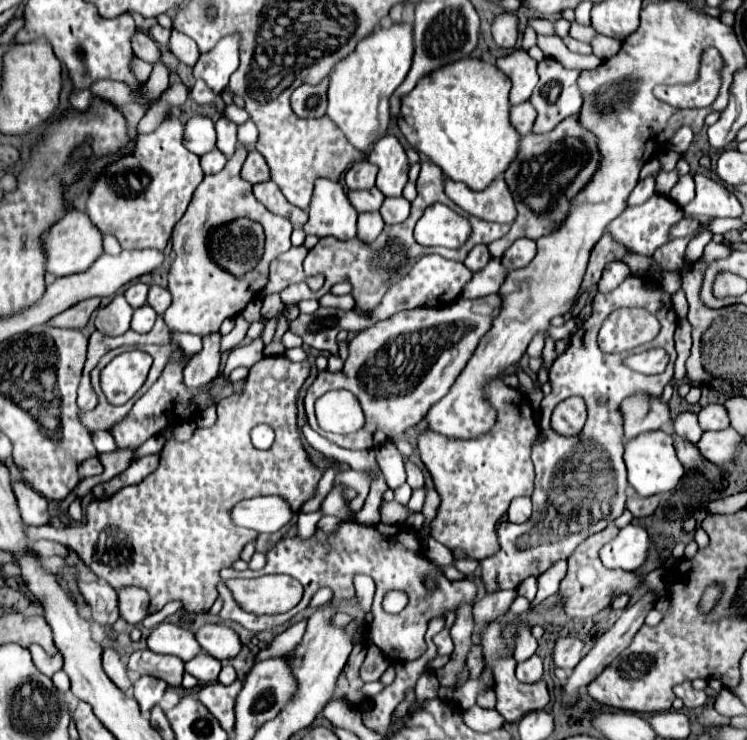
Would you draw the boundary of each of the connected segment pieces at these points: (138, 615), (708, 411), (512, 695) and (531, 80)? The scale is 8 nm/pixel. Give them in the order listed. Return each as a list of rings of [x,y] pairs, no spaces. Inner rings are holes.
[[[141,587],[119,589],[117,601],[119,601],[119,613],[127,623],[139,625],[147,617],[149,595],[145,593],[145,589],[141,589]]]
[[[705,405],[699,409],[699,425],[703,431],[727,429],[729,427],[729,415],[723,409],[723,405]]]
[[[499,621],[489,623],[481,631],[481,645],[483,645],[483,657],[491,659],[489,665],[491,665],[491,671],[493,671],[495,695],[497,695],[495,709],[505,717],[505,721],[513,723],[513,721],[519,721],[525,713],[545,709],[545,705],[549,703],[549,691],[547,691],[545,681],[537,681],[537,683],[521,683],[521,681],[517,681],[517,677],[515,677],[515,659],[513,659],[511,651],[505,645]]]
[[[517,49],[511,55],[499,57],[497,59],[497,67],[511,79],[513,87],[511,87],[511,105],[519,105],[523,101],[527,101],[539,81],[537,75],[537,61],[533,61],[529,57],[529,53],[525,49]]]

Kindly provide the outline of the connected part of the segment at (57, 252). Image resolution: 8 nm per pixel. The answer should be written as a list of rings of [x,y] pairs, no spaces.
[[[77,209],[67,211],[67,215],[51,227],[43,241],[47,253],[47,271],[57,277],[89,269],[89,265],[93,265],[93,261],[97,261],[97,257],[103,253],[103,233],[89,221],[87,213]]]

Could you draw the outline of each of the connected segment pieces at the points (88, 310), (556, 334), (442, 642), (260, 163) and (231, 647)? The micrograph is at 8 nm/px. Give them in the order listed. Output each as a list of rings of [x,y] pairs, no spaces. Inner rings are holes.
[[[93,297],[93,299],[85,299],[73,307],[69,307],[67,311],[55,315],[53,319],[49,319],[47,325],[53,325],[53,327],[67,327],[67,329],[83,329],[91,317],[91,313],[99,307],[99,299]]]
[[[572,318],[560,327],[551,326],[547,331],[547,336],[550,336],[555,341],[561,339],[569,340],[569,338],[571,338],[570,336],[572,336],[579,327],[581,327],[579,318]]]
[[[441,631],[439,635],[435,635],[435,645],[437,645],[437,653],[439,655],[451,655],[453,653],[453,641],[451,641],[451,635],[449,631]]]
[[[251,151],[247,155],[247,161],[243,165],[243,171],[241,171],[243,179],[249,181],[249,183],[263,183],[263,181],[269,181],[271,175],[269,175],[269,167],[263,159],[263,155],[259,151]]]
[[[205,623],[195,631],[195,639],[203,651],[215,659],[231,659],[239,653],[241,641],[239,635],[225,623]]]

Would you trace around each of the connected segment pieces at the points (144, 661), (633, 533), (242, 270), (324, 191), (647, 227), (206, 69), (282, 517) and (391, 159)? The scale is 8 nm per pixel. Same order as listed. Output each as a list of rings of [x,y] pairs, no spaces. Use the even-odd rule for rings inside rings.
[[[143,649],[143,651],[131,653],[131,657],[127,661],[127,667],[129,667],[131,673],[161,677],[171,687],[179,687],[181,685],[181,677],[185,673],[183,671],[183,661],[179,657],[157,655],[151,649]]]
[[[627,525],[601,551],[601,561],[609,569],[637,571],[649,553],[649,535],[639,525]]]
[[[235,219],[219,227],[209,241],[213,259],[233,275],[245,275],[263,253],[263,227],[251,219]]]
[[[317,179],[311,205],[309,205],[309,221],[303,225],[307,235],[327,237],[333,235],[337,239],[355,239],[357,235],[357,211],[349,203],[345,189],[337,181]]]
[[[651,197],[647,203],[637,205],[637,207],[629,207],[625,211],[625,215],[621,215],[615,225],[609,225],[607,231],[625,247],[629,247],[633,253],[639,255],[653,255],[653,251],[657,251],[661,245],[667,243],[669,239],[669,229],[683,217],[683,211],[669,199],[669,197]]]
[[[231,33],[229,37],[223,37],[211,51],[203,53],[193,67],[195,77],[201,77],[215,93],[221,93],[231,73],[239,67],[239,37],[237,33]]]
[[[277,495],[253,497],[237,503],[231,517],[235,525],[249,527],[259,533],[275,533],[291,521],[293,509]]]
[[[395,135],[381,137],[373,145],[367,159],[379,167],[377,189],[385,197],[401,197],[401,191],[407,183],[409,161],[407,161],[405,149],[399,143],[399,139]]]

